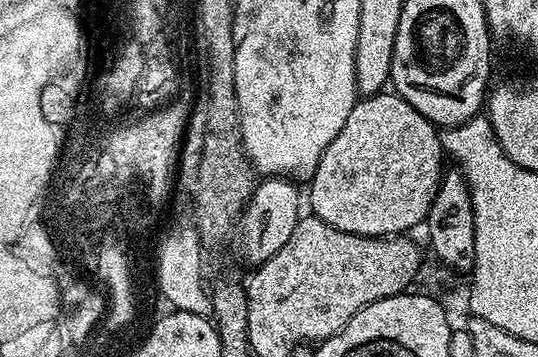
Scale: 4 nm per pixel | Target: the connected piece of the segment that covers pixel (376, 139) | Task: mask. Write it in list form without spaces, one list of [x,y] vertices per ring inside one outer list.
[[[381,93],[357,98],[354,109],[350,109],[350,117],[346,117],[346,125],[342,125],[342,129],[338,129],[338,137],[334,137],[334,141],[330,141],[330,145],[326,145],[326,149],[316,166],[316,171],[312,174],[310,180],[312,188],[306,191],[307,202],[308,199],[312,202],[311,214],[322,221],[326,221],[326,225],[330,225],[334,229],[355,235],[396,237],[401,233],[411,232],[408,231],[411,227],[420,227],[428,218],[428,210],[435,199],[435,194],[438,193],[441,176],[446,171],[444,159],[446,160],[446,152],[440,143],[440,131],[436,124],[431,123],[422,113],[418,113],[418,109],[411,107],[402,96],[395,93]]]

